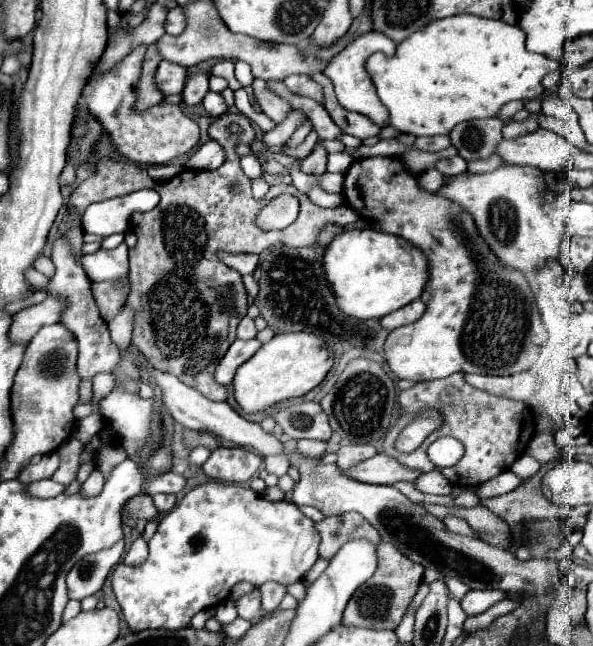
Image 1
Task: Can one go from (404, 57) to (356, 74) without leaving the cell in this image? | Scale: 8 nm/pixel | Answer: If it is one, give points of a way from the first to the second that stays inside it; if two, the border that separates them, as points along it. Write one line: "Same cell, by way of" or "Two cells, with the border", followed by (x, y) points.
Two cells, with the border (388, 125), (388, 110), (377, 96), (375, 85), (366, 69), (366, 63), (369, 56), (374, 53), (383, 53), (388, 57), (394, 56), (396, 45)

